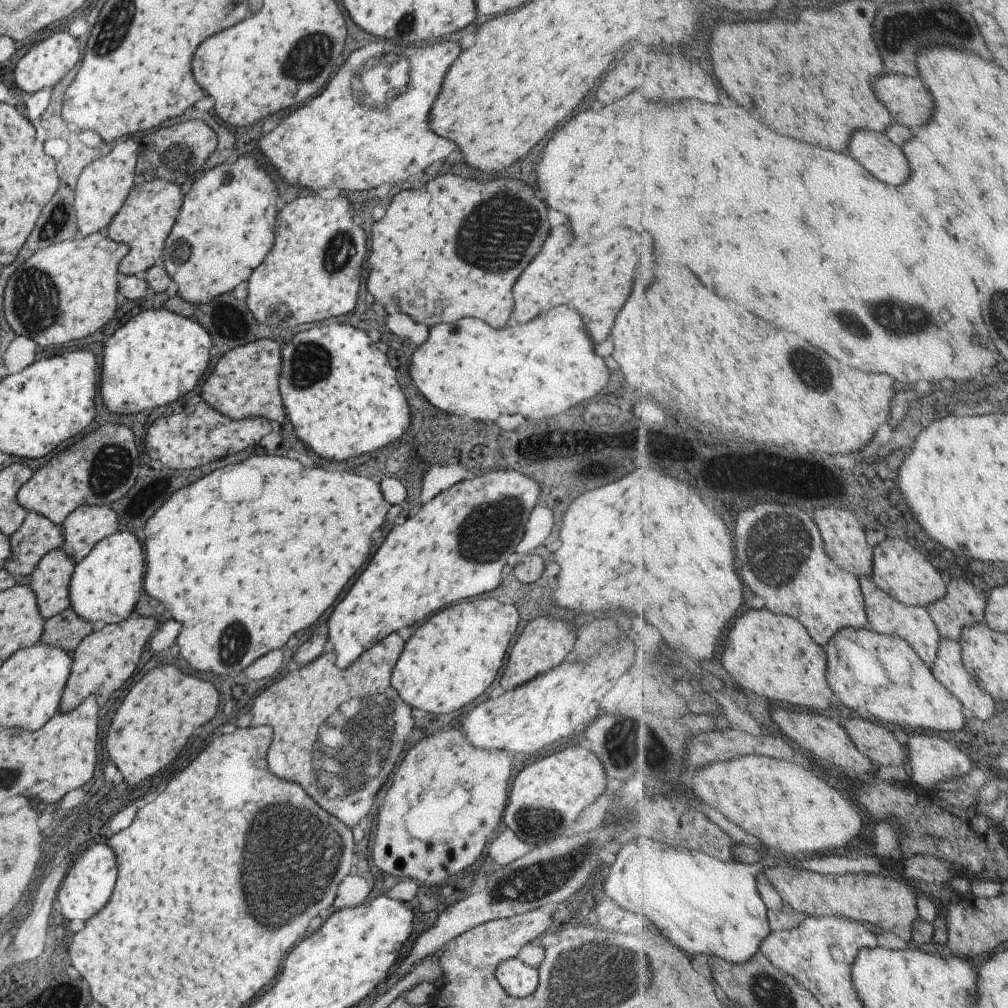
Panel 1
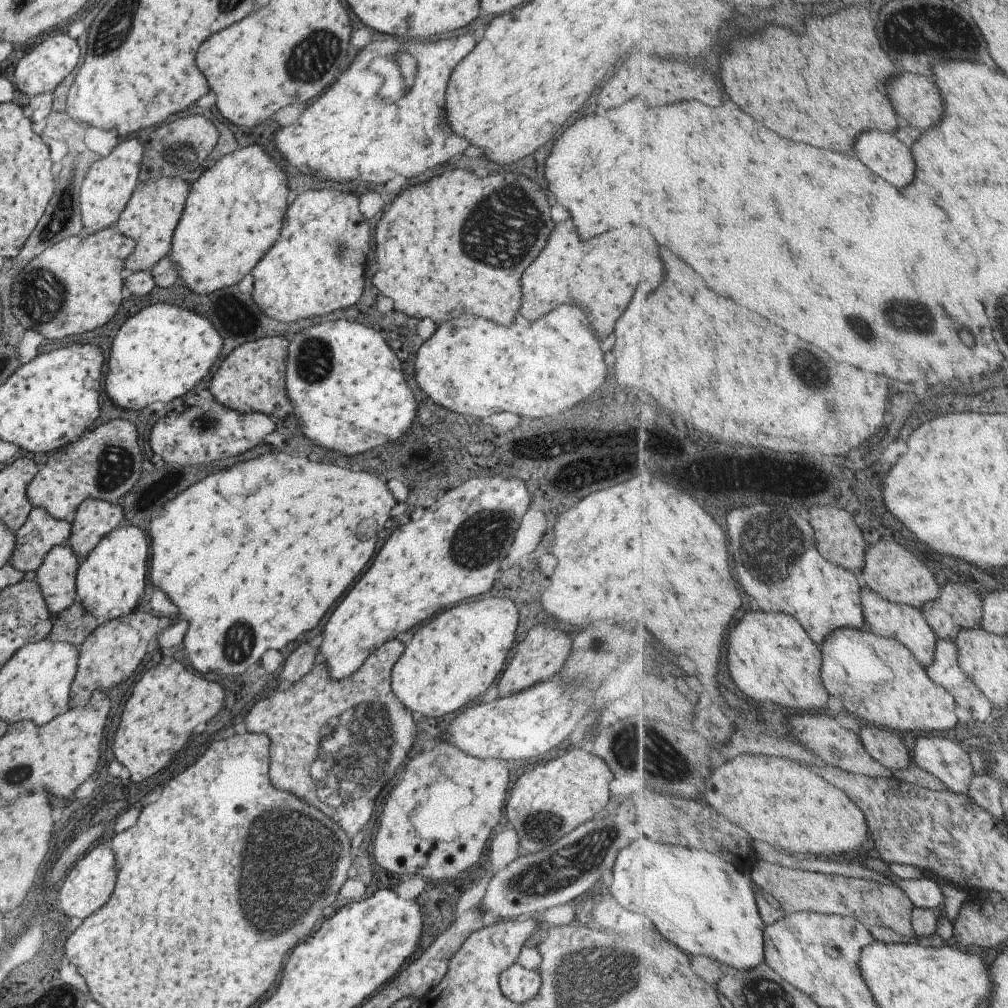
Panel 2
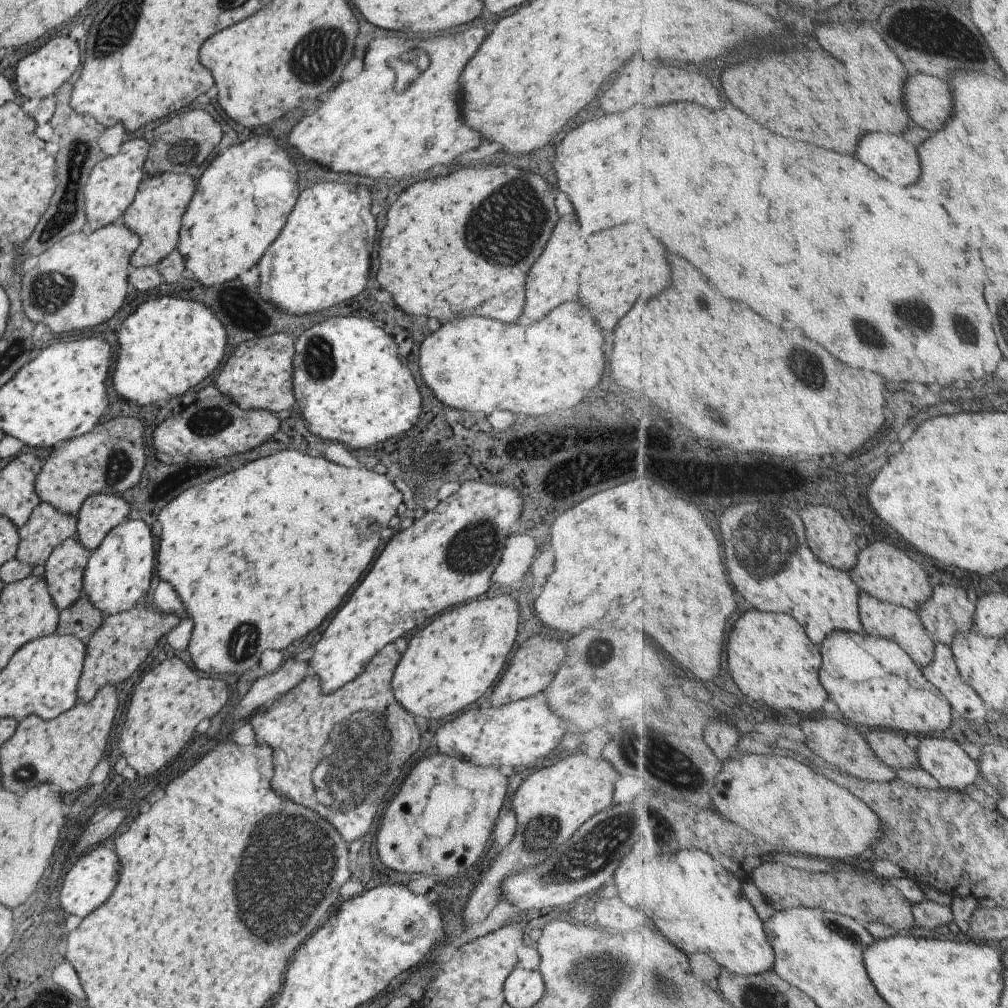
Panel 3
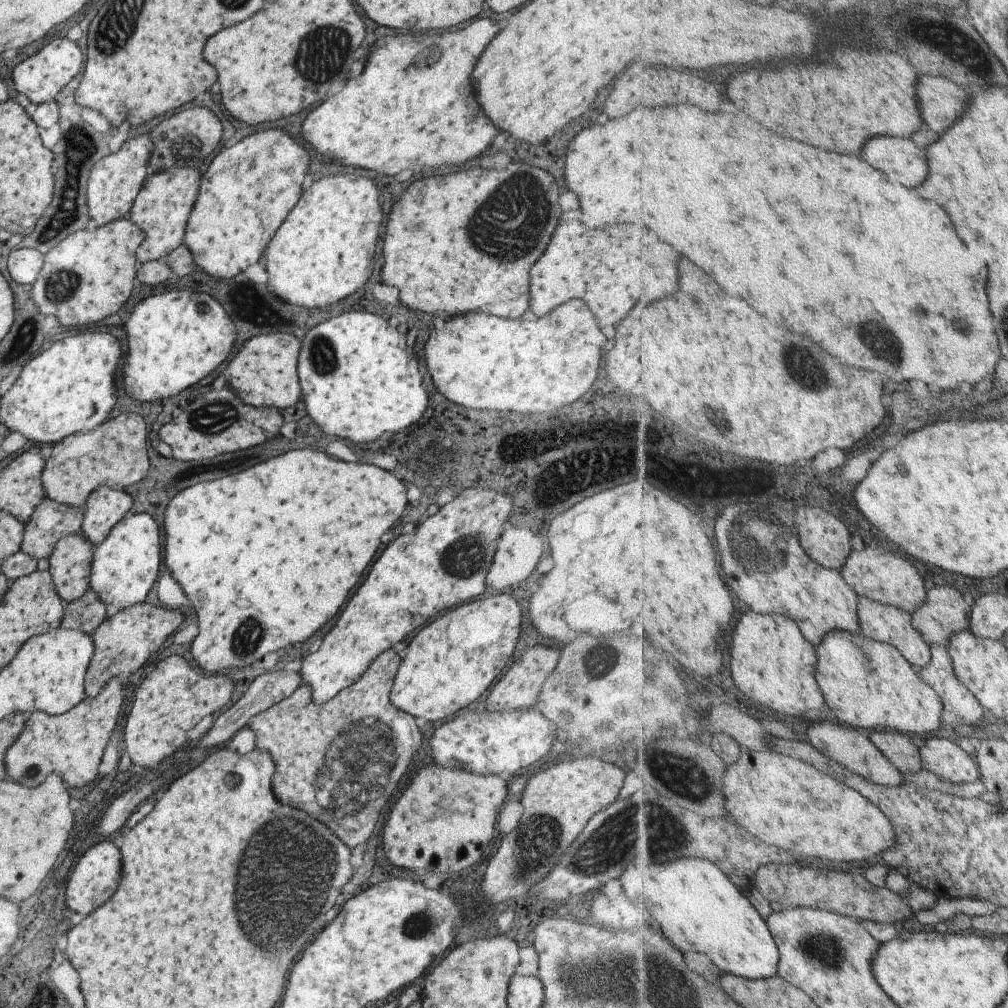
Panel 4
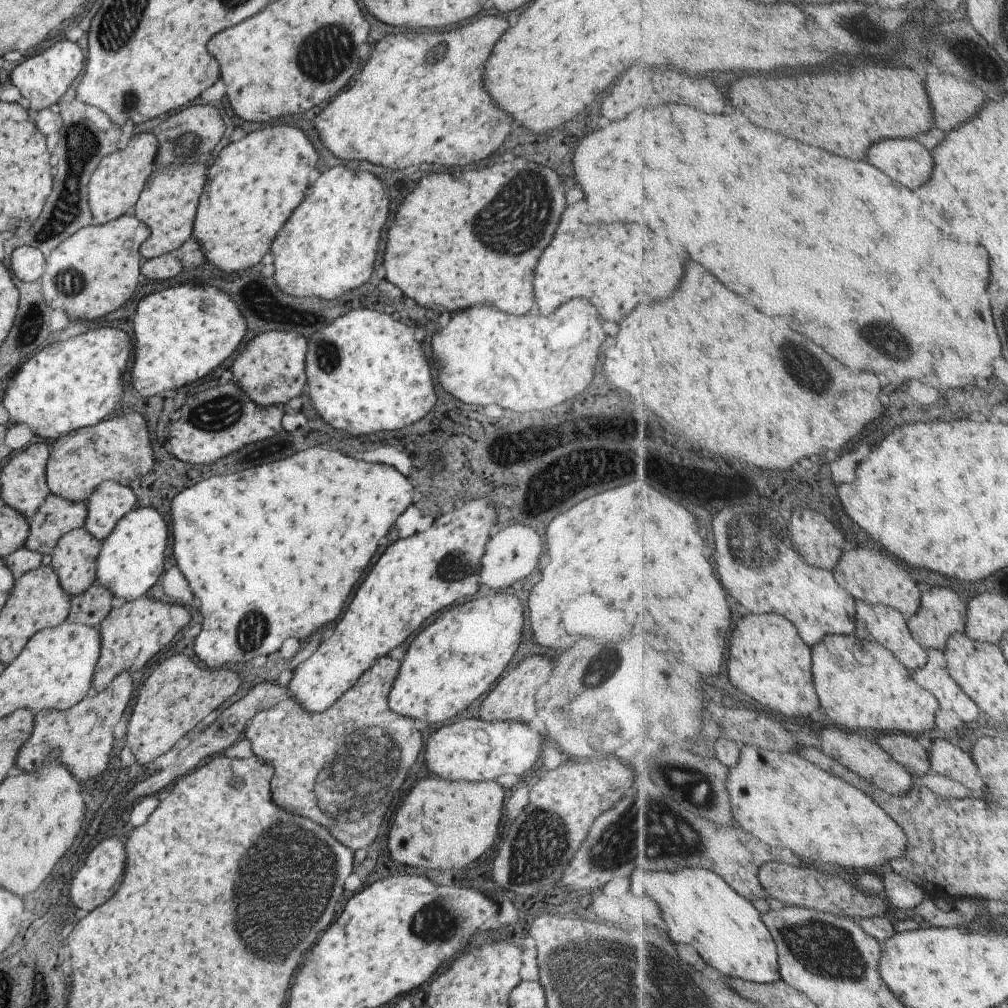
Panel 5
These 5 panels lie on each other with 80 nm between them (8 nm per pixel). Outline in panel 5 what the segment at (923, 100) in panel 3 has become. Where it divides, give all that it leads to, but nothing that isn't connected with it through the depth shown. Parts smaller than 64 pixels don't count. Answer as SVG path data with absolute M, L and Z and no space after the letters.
M930 70L928 75L925 76L925 88L932 100L934 124L945 134L959 128L969 118L973 118L979 112L981 102L985 102L989 98L977 85L938 71Z

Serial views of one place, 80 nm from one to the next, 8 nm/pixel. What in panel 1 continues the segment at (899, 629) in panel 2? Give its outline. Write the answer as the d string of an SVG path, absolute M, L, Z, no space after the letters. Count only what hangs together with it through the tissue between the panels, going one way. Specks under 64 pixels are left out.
M861 578L861 584L865 588L865 602L869 604L869 622L873 624L873 628L881 634L895 634L905 638L909 644L913 644L913 648L919 652L919 656L933 666L937 660L937 650L939 650L939 630L929 614L927 608L919 608L919 606L905 606L905 603L897 602L895 598L891 598L887 592L883 592L877 584L871 582L871 578Z

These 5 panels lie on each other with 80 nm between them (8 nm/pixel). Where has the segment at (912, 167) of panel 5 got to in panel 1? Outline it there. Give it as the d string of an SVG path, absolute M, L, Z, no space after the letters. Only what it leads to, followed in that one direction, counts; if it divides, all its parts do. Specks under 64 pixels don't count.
M857 132L853 136L851 154L869 168L879 180L885 180L887 184L901 186L907 182L911 168L903 154L903 150L893 144L884 132Z

